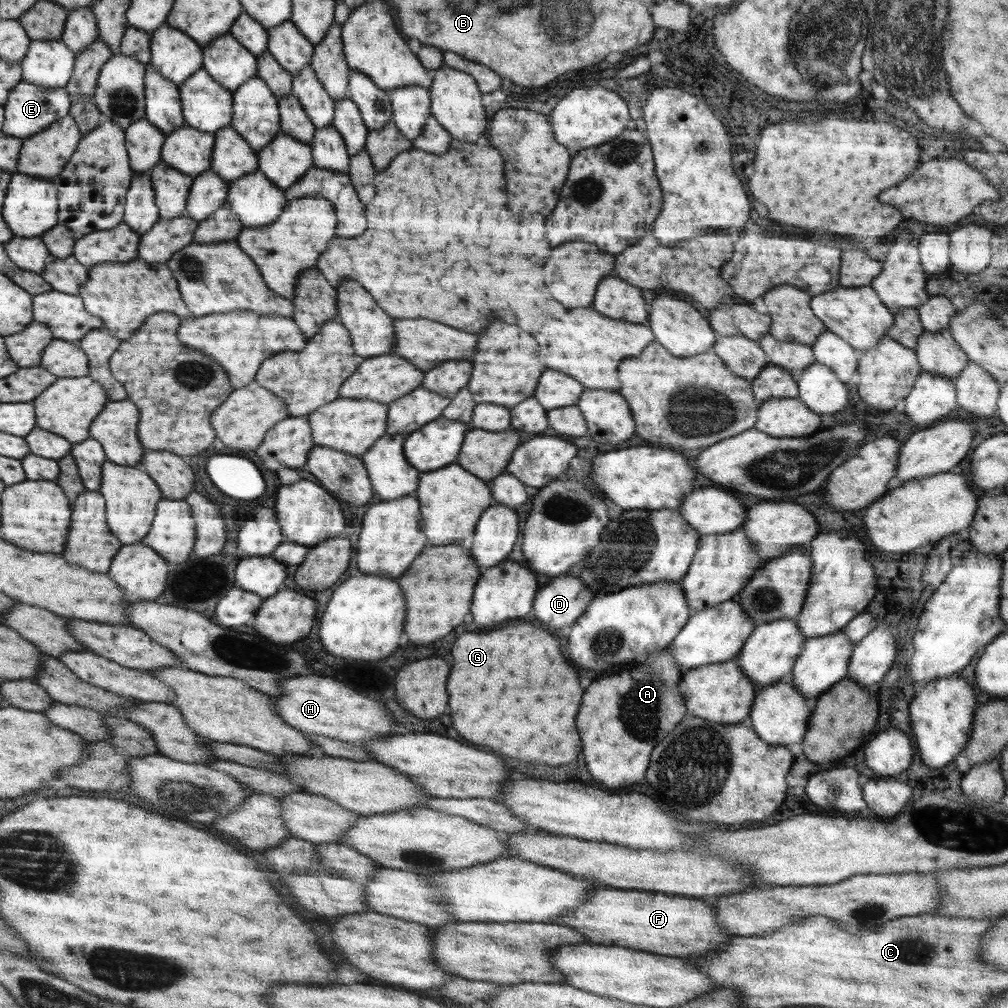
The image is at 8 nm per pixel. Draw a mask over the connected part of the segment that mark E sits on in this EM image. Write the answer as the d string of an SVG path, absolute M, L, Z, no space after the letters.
M22 80L22 84L18 83L18 88L14 88L14 92L10 92L10 104L4 104L3 108L5 109L5 122L1 131L26 140L68 115L72 109L72 101L65 87L46 88Z

